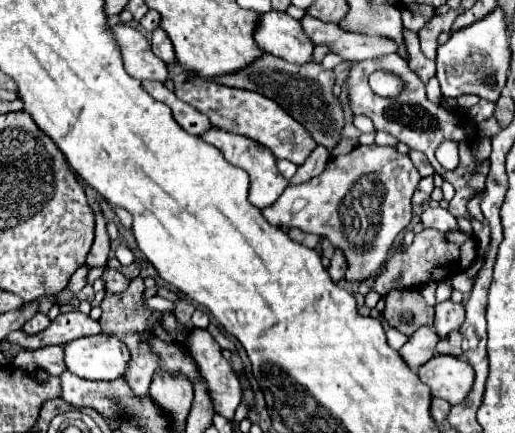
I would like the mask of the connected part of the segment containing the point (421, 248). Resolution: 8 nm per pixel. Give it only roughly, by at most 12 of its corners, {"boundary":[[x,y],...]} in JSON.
{"boundary":[[421,230],[387,260],[375,290],[421,288],[463,272],[475,238]]}

